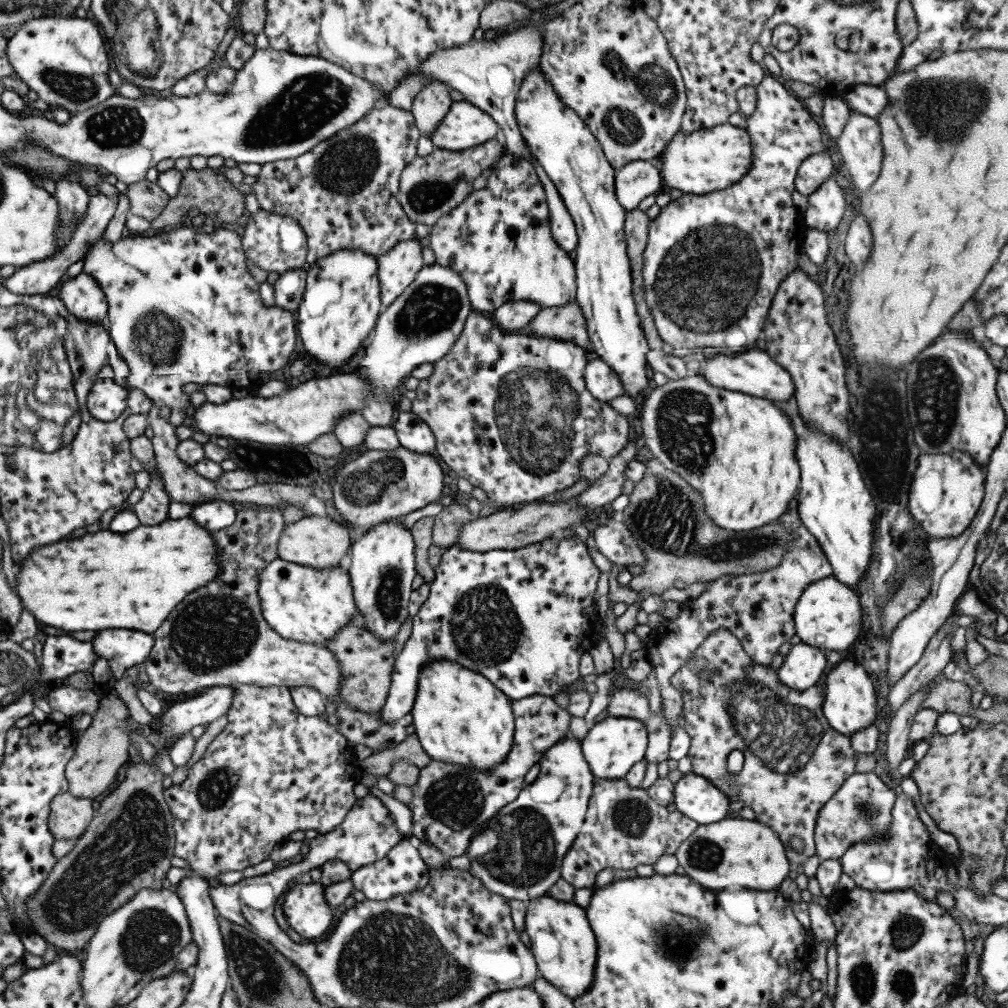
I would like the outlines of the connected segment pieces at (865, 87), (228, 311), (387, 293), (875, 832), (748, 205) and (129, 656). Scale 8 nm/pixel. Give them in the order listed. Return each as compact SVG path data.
M870 84L854 85L848 89L843 99L848 102L853 112L872 119L877 119L882 109L888 105L888 94L883 87Z
M190 223L184 227L167 229L166 231L159 231L157 233L149 234L134 234L118 240L116 243L104 239L100 236L98 241L94 241L86 253L82 255L84 262L84 273L97 280L100 288L104 291L107 297L108 312L107 312L107 326L110 338L114 341L116 349L120 352L120 356L126 360L128 367L130 367L130 376L126 378L126 385L122 386L122 394L100 394L100 388L91 388L87 396L87 408L90 414L101 420L102 422L112 422L116 420L127 407L128 395L132 392L132 387L142 389L146 396L154 401L158 407L171 406L171 415L169 417L172 426L183 425L184 419L188 414L188 407L192 404L190 396L188 396L182 389L184 384L201 384L201 385L220 385L233 388L238 394L248 390L255 390L265 383L264 374L268 374L268 379L274 378L274 374L282 372L288 364L292 362L292 354L296 352L296 342L298 342L297 319L294 318L292 311L284 310L283 308L273 306L265 306L260 297L259 288L260 283L250 274L247 267L246 251L244 251L241 237L236 233L232 226L218 226L213 233L206 233L201 230L197 223Z
M405 240L377 258L381 303L384 307L392 304L425 266L422 249L418 240Z
M873 771L849 776L818 812L814 829L816 856L821 860L840 859L858 841L874 841L888 835L896 797L894 790Z
M768 74L762 78L762 82L756 86L757 105L754 113L747 116L745 131L750 134L752 140L752 167L746 175L737 183L728 188L711 192L707 195L682 195L670 201L668 206L661 208L660 213L649 222L649 236L645 251L643 252L643 286L645 290L645 299L650 309L650 314L654 319L655 327L666 344L669 354L687 359L695 356L698 349L704 356L737 354L748 349L756 348L755 342L760 338L760 332L764 332L763 327L766 324L768 311L772 306L772 299L782 279L794 269L800 268L797 264L796 255L802 248L808 226L804 220L803 213L792 203L792 194L795 190L795 178L798 167L811 154L816 154L827 147L827 143L822 141L822 132L820 126L816 123L814 116L806 109L805 104L800 100L779 78Z
M100 630L92 640L96 659L104 658L112 669L115 680L124 676L131 666L144 662L154 647L152 633L140 630Z

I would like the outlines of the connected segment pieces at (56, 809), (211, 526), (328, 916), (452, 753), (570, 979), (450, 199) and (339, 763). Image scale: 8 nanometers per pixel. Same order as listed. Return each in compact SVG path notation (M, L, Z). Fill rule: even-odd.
M70 791L56 795L50 803L48 828L55 840L78 839L94 818L93 799L72 796Z
M210 501L192 508L188 515L191 520L208 533L214 534L231 526L236 520L237 511L226 501Z
M313 881L312 883L299 883L290 885L289 889L284 893L282 910L286 922L290 924L290 928L298 932L298 934L302 936L303 941L322 939L334 921L333 909L330 908L330 904L326 902L323 885Z
M436 659L418 673L418 690L410 714L418 741L431 759L492 769L506 759L513 744L512 701L484 675L456 661Z
M542 895L526 902L525 930L530 937L532 955L539 975L574 1000L592 985L596 961L596 942L586 910L572 901Z
M492 138L486 142L452 152L435 148L428 156L416 156L408 166L404 167L399 180L397 192L398 203L408 214L408 219L418 224L431 227L450 210L458 206L472 191L471 184L486 169L493 167L502 156L503 142L501 138Z
M238 684L233 687L234 697L232 697L232 705L228 709L228 724L224 730L212 740L203 756L189 768L186 780L176 785L168 783L164 789L165 801L168 803L173 816L173 828L175 830L174 856L185 858L188 861L188 867L192 869L192 874L206 878L207 881L210 878L216 878L222 872L228 872L229 870L243 871L248 866L256 866L256 864L268 860L274 846L289 840L292 832L298 832L298 830L317 830L319 834L332 832L334 828L342 824L346 814L354 806L354 802L356 802L354 786L361 782L365 774L361 763L354 755L354 746L349 743L349 740L336 730L336 726L330 725L327 719L312 715L304 716L300 713L293 703L289 687L259 687L245 684Z

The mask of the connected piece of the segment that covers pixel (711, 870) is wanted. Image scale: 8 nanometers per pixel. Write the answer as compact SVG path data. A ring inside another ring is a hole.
M726 818L714 824L700 824L677 848L675 855L686 875L703 887L718 891L776 889L793 869L778 834L771 826L755 819Z

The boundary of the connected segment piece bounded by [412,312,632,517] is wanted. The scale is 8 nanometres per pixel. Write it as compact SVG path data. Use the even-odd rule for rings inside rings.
M472 312L467 316L466 324L460 336L458 336L458 340L452 344L450 352L446 356L442 356L440 360L432 363L434 365L432 376L419 380L419 386L415 390L417 397L412 401L412 412L426 421L435 434L436 456L450 466L450 469L458 477L468 480L474 487L481 488L488 495L490 502L484 504L484 508L482 507L478 517L500 512L499 508L502 506L510 509L512 505L542 501L545 498L554 496L554 493L558 491L572 487L573 484L581 480L580 464L584 457L597 454L610 460L611 457L616 456L626 446L629 438L632 437L631 419L620 414L620 412L616 412L606 401L596 400L590 394L590 390L586 388L584 369L589 363L586 354L587 350L570 341L548 336L511 334L510 331L500 328L486 314Z

